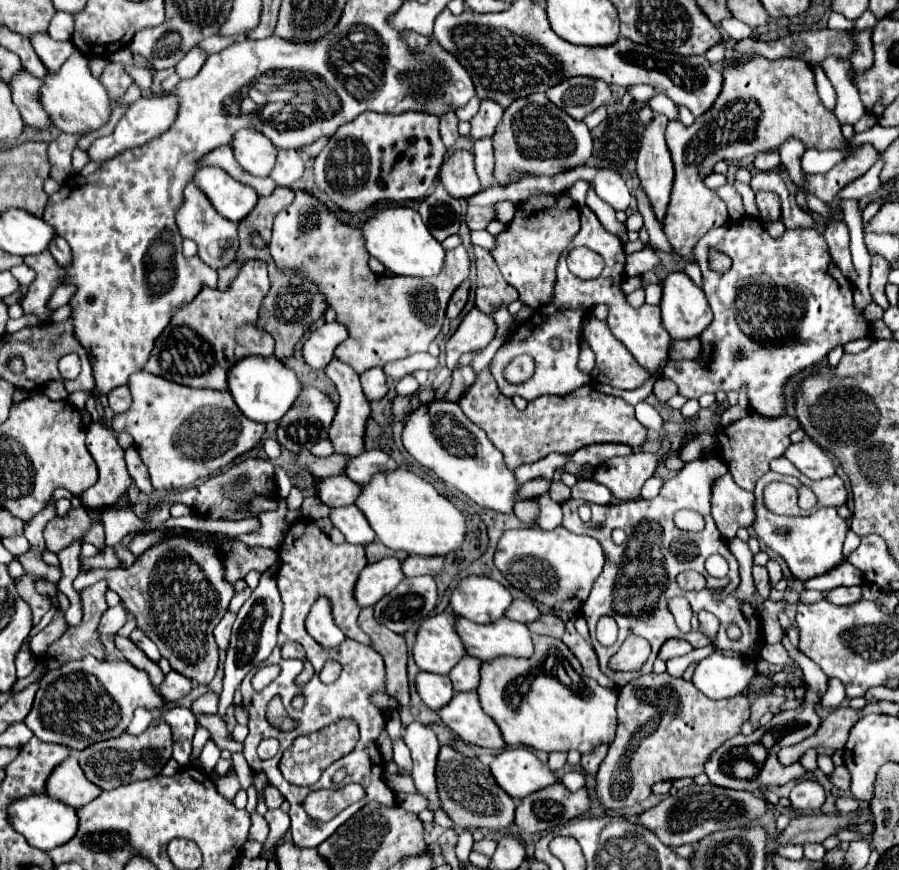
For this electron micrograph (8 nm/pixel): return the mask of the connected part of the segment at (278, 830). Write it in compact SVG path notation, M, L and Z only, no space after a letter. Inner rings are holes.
M279 808L277 810L267 810L265 814L265 820L269 824L269 838L265 842L265 850L273 850L275 844L285 836L285 832L289 830L289 816L285 812L281 812Z

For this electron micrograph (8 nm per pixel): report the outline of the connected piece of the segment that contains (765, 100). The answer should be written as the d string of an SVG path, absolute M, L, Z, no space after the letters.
M755 56L739 72L723 72L723 88L717 102L701 118L695 118L691 126L683 126L679 120L667 124L667 146L675 166L675 180L663 232L681 258L689 258L695 242L729 218L725 202L703 186L703 178L711 174L713 166L727 154L749 154L749 146L765 146L769 152L779 148L789 136L803 140L807 148L815 150L847 148L839 120L823 106L813 84L813 70L801 58L767 60Z

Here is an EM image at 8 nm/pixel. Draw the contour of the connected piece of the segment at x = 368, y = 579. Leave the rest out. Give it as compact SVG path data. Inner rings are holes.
M381 558L381 562L367 564L365 570L361 570L353 596L359 606L375 606L401 580L401 562L397 558Z

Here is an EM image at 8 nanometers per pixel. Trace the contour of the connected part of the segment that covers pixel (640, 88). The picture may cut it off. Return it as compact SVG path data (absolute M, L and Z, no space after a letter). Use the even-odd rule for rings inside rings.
M639 84L627 87L628 92L633 96L635 101L643 102L653 98L657 92L653 92L653 88L646 84Z

